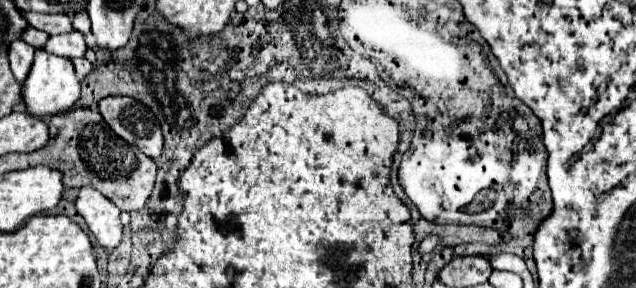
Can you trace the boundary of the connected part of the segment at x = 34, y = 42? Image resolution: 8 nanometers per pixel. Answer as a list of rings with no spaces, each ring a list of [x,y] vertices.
[[[26,27],[24,33],[22,33],[22,39],[24,39],[28,45],[32,45],[34,49],[42,49],[42,47],[46,45],[46,41],[48,41],[48,35],[46,35],[44,31],[34,29],[34,27]]]

